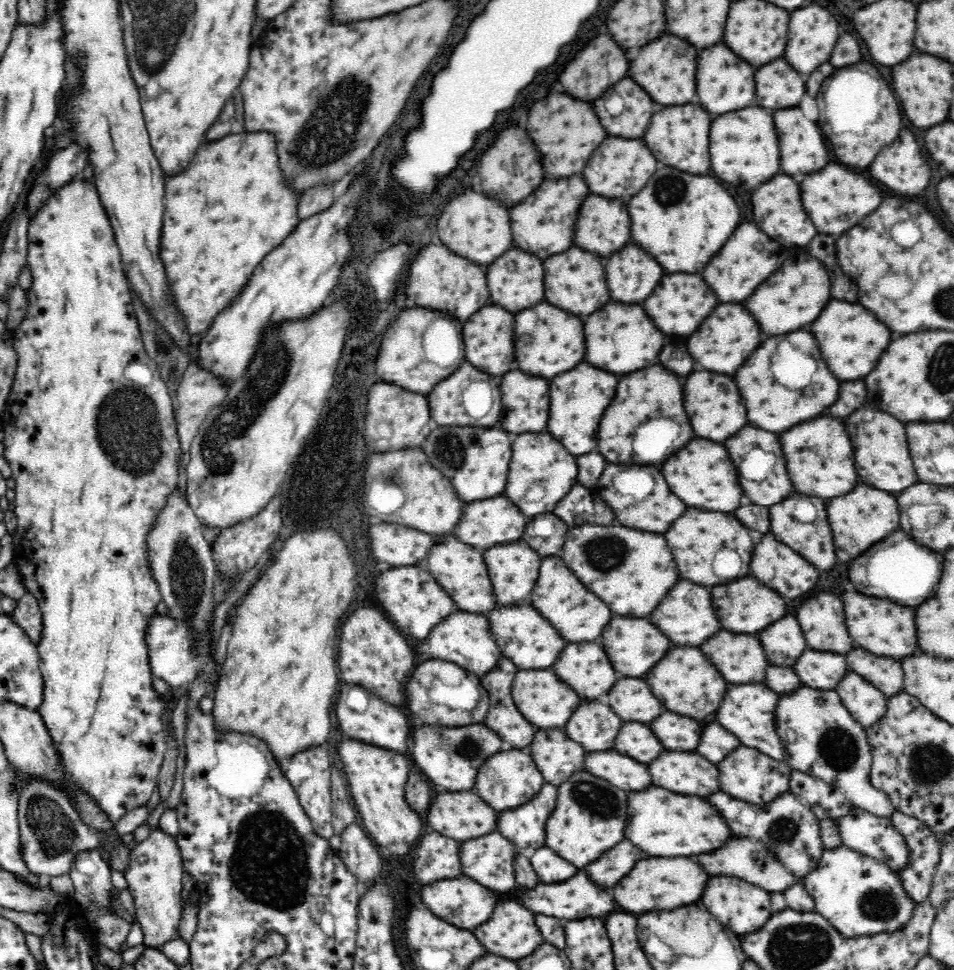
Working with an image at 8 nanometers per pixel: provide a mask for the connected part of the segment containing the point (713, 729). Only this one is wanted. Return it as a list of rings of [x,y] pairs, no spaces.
[[[710,724],[702,734],[702,744],[698,744],[698,752],[706,756],[710,762],[722,762],[738,746],[740,740],[732,732],[728,732],[720,724]]]

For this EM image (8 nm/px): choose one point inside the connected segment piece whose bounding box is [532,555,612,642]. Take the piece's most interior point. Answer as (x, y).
(581, 616)

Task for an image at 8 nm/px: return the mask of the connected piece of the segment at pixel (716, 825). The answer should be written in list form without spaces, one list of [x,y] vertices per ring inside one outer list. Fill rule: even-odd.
[[[646,788],[630,794],[630,820],[626,836],[650,856],[712,854],[736,838],[722,812],[702,796],[684,796],[666,788]]]

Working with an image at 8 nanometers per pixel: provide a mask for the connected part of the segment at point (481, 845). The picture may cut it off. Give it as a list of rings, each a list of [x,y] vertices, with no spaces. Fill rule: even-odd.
[[[500,832],[466,840],[462,844],[464,874],[496,892],[510,892],[510,888],[516,886],[516,856],[518,848]]]

